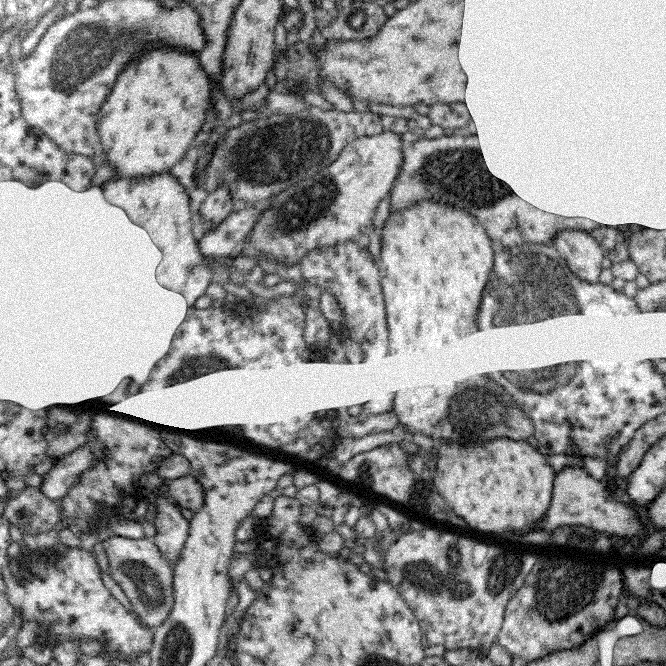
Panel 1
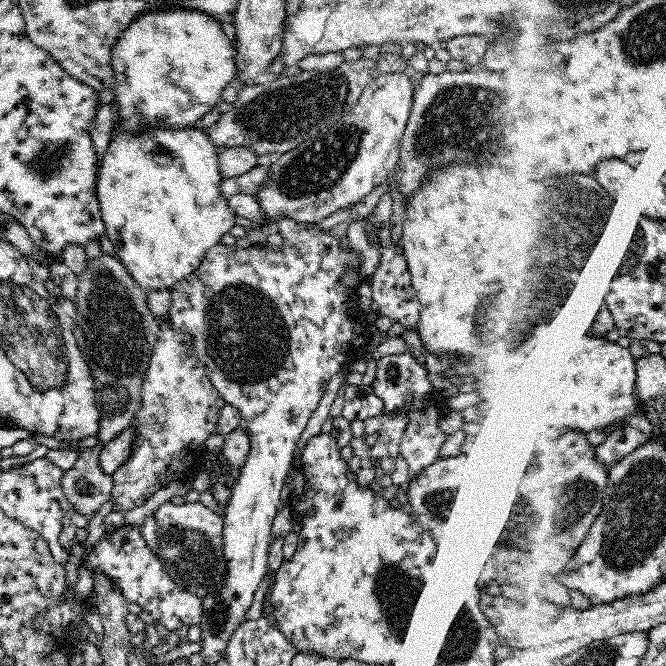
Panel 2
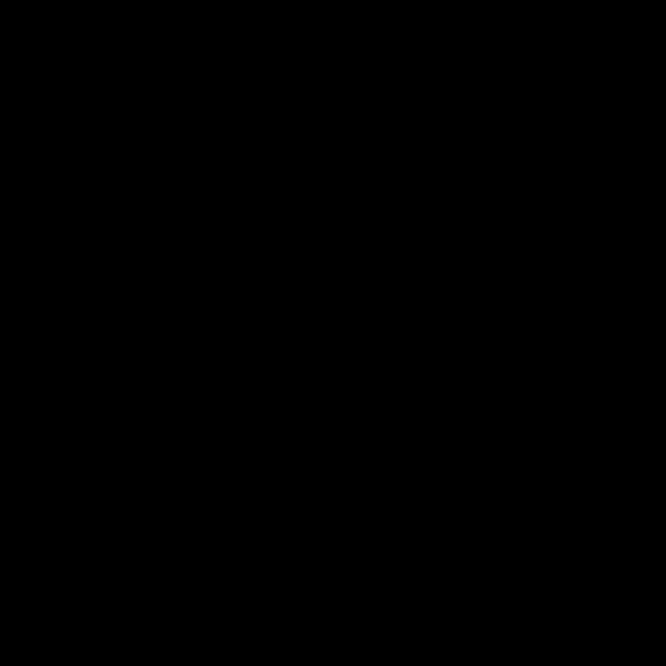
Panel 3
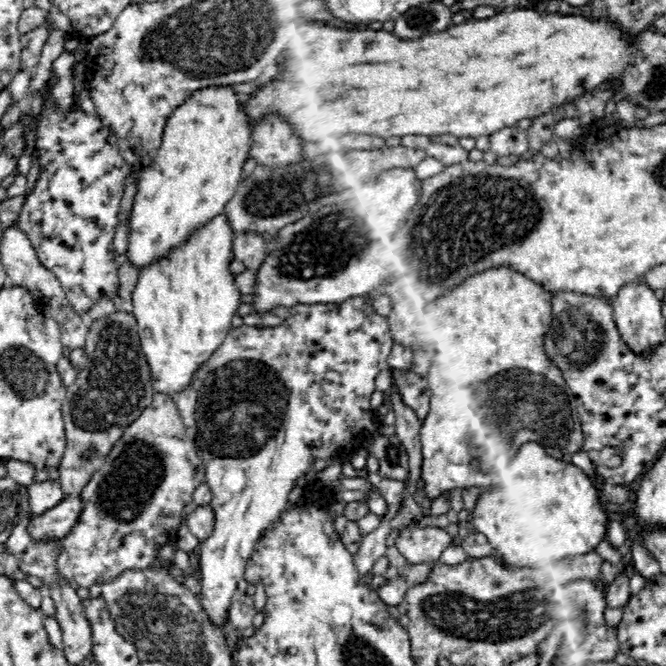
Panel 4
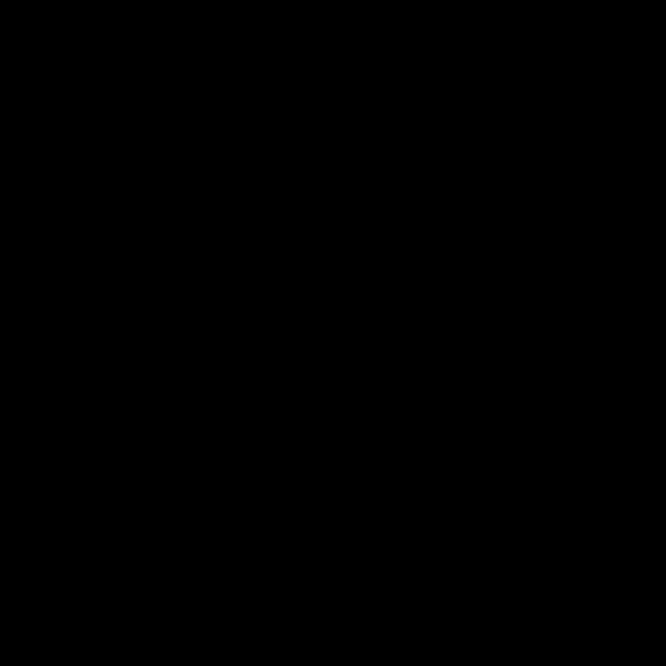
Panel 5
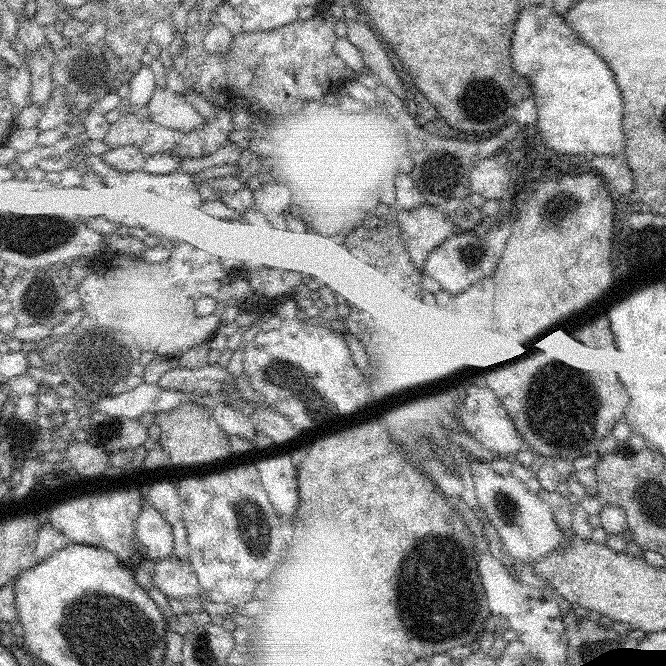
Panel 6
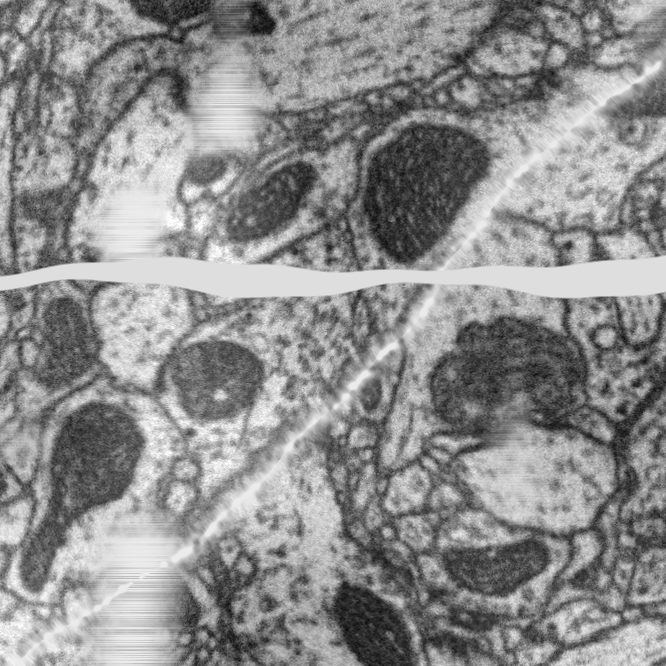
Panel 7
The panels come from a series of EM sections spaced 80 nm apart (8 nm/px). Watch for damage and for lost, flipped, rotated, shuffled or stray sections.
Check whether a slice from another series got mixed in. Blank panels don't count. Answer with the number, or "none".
6

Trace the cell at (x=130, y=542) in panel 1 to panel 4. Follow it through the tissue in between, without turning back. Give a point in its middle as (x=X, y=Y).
(x=167, y=624)

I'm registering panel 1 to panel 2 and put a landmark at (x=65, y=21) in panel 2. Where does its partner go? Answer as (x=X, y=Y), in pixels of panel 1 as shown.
(x=54, y=98)

